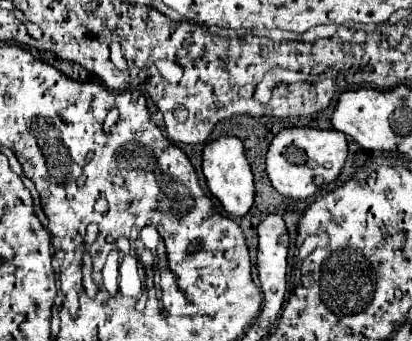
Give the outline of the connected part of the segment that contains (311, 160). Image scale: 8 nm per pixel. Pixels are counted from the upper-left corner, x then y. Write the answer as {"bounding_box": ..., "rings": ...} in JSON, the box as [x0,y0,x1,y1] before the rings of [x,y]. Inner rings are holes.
{"bounding_box":[266,127,348,199],"rings":[[[294,127],[282,129],[270,143],[266,155],[266,171],[272,181],[272,187],[290,199],[308,199],[318,191],[318,179],[324,183],[334,181],[348,157],[346,135],[340,131],[322,131],[322,129],[308,129],[308,127]]]}

